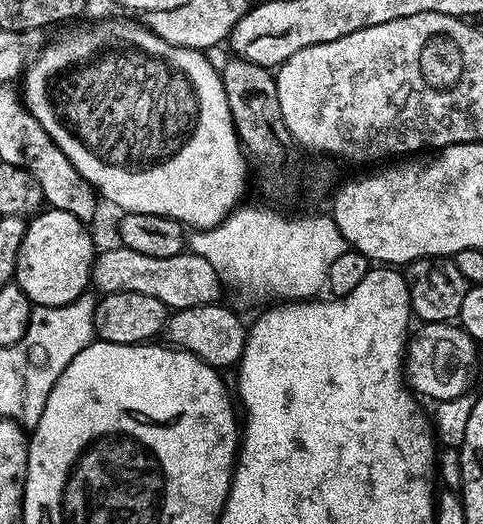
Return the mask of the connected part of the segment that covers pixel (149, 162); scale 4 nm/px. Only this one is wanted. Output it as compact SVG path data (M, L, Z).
M110 18L107 22L98 22L95 26L82 26L70 34L62 34L55 42L54 39L47 41L33 62L26 67L26 72L20 79L20 97L26 103L26 109L32 112L32 116L40 120L44 132L48 132L52 140L56 140L60 152L64 152L64 156L72 160L72 168L76 168L76 172L80 172L80 176L84 176L84 180L88 180L88 184L93 186L105 201L107 198L112 205L119 206L119 211L128 214L144 212L168 216L181 222L183 227L191 231L207 230L224 221L227 214L237 210L245 199L242 197L246 194L248 158L233 126L219 67L214 67L206 58L209 57L201 50L180 48L176 44L168 44L168 40L160 40L160 36L153 34L141 21L129 22L126 18Z

